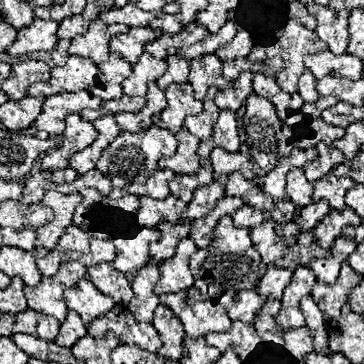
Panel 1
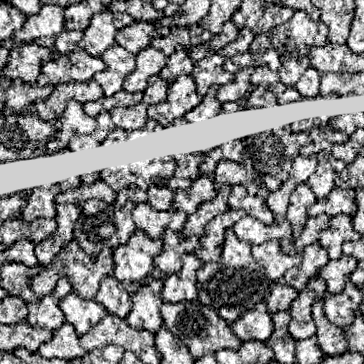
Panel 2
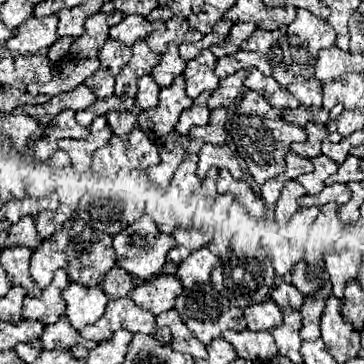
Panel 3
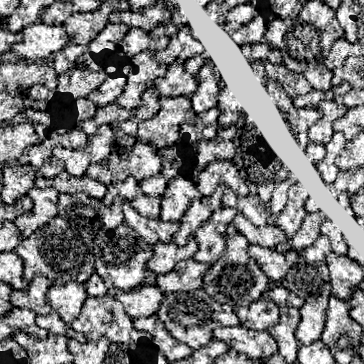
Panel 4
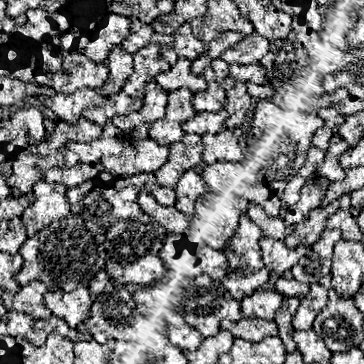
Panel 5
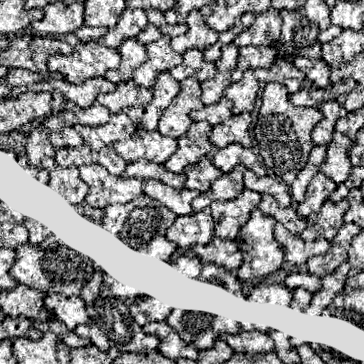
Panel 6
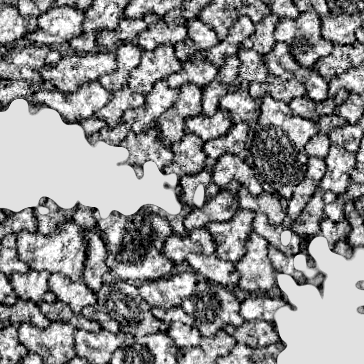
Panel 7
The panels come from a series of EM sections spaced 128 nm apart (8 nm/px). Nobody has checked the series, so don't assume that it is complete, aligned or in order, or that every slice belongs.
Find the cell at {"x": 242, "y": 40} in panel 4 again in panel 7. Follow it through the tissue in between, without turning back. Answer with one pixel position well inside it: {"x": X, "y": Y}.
{"x": 263, "y": 40}

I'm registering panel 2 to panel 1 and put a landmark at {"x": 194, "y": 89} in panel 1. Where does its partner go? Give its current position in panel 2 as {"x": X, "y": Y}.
{"x": 193, "y": 82}

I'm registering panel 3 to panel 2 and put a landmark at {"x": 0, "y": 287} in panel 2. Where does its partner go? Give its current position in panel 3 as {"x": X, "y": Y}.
{"x": 4, "y": 280}

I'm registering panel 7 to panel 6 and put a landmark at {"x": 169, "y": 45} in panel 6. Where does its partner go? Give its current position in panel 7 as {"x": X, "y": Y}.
{"x": 165, "y": 52}

